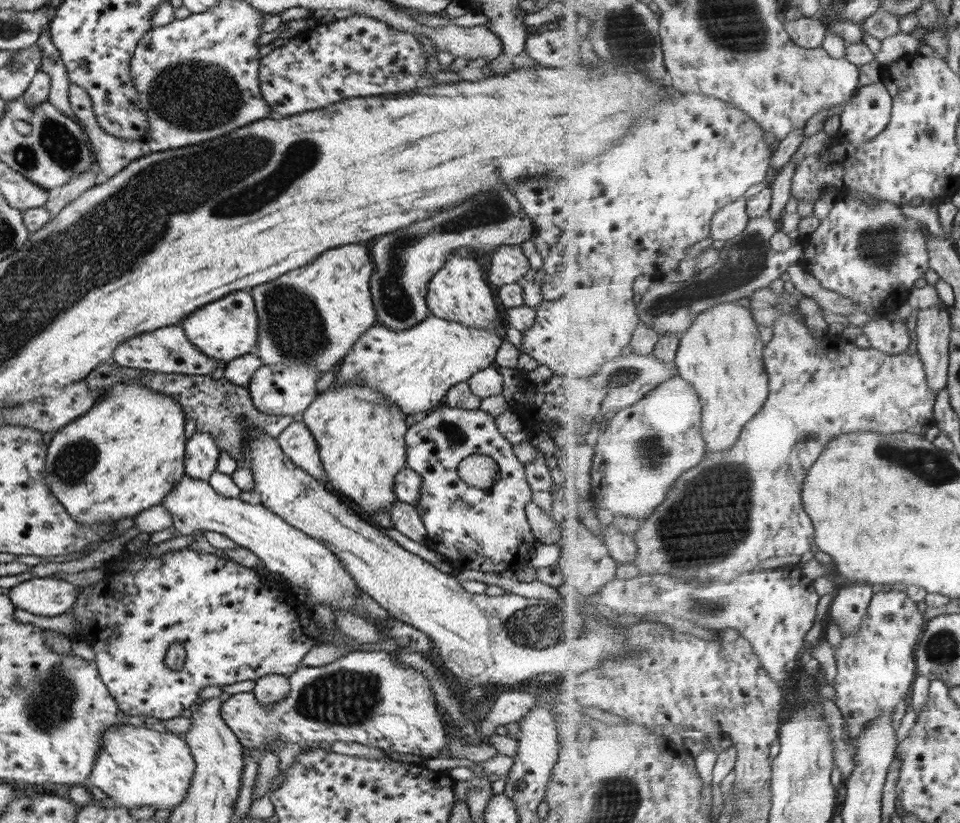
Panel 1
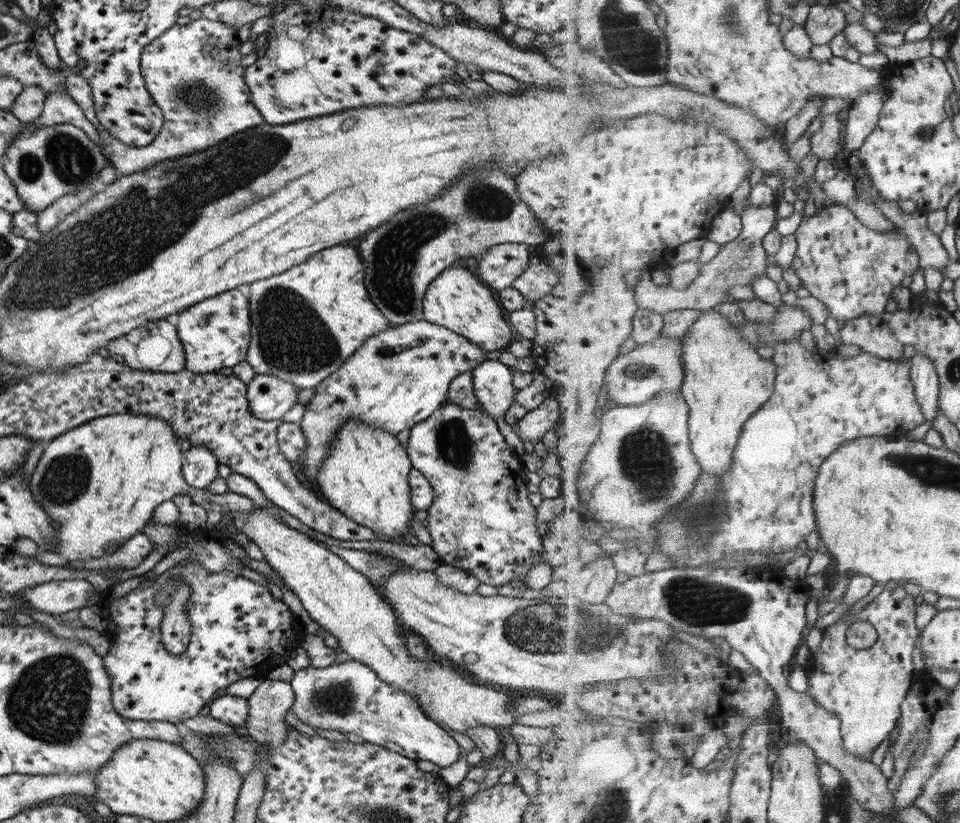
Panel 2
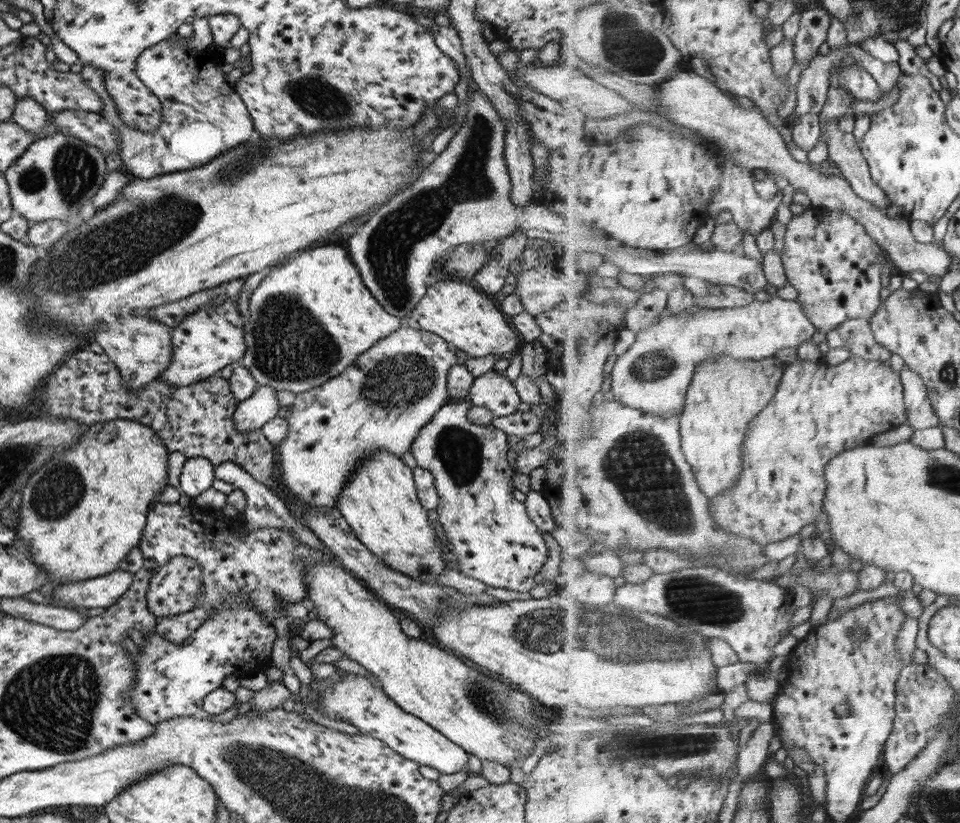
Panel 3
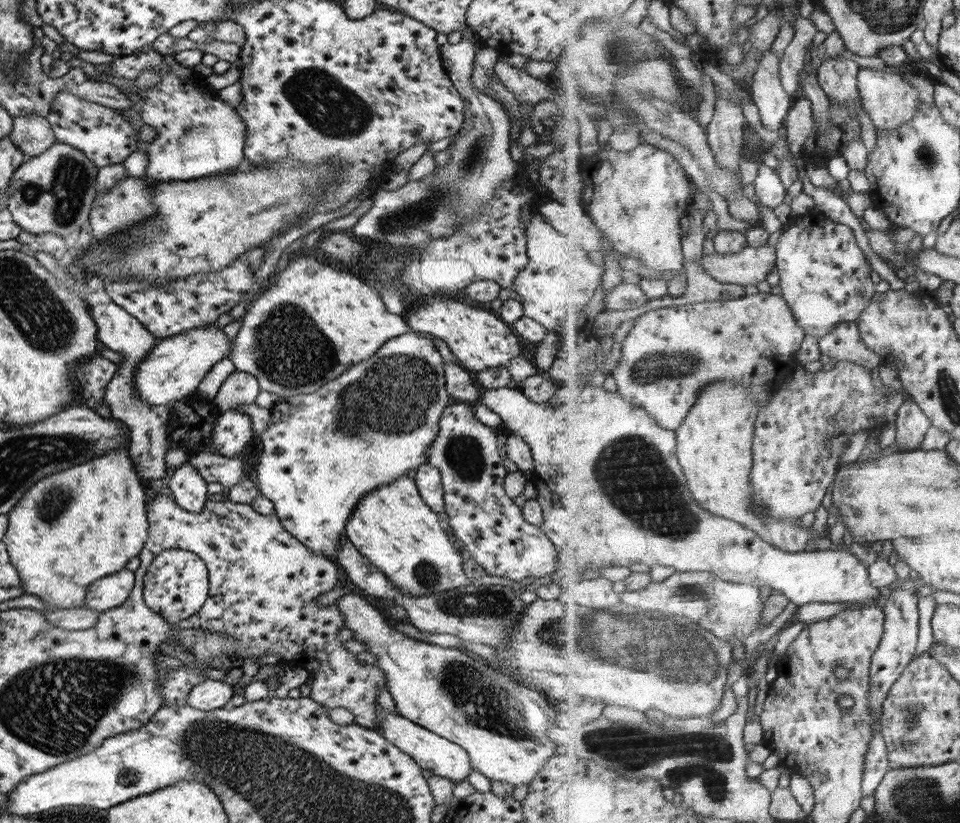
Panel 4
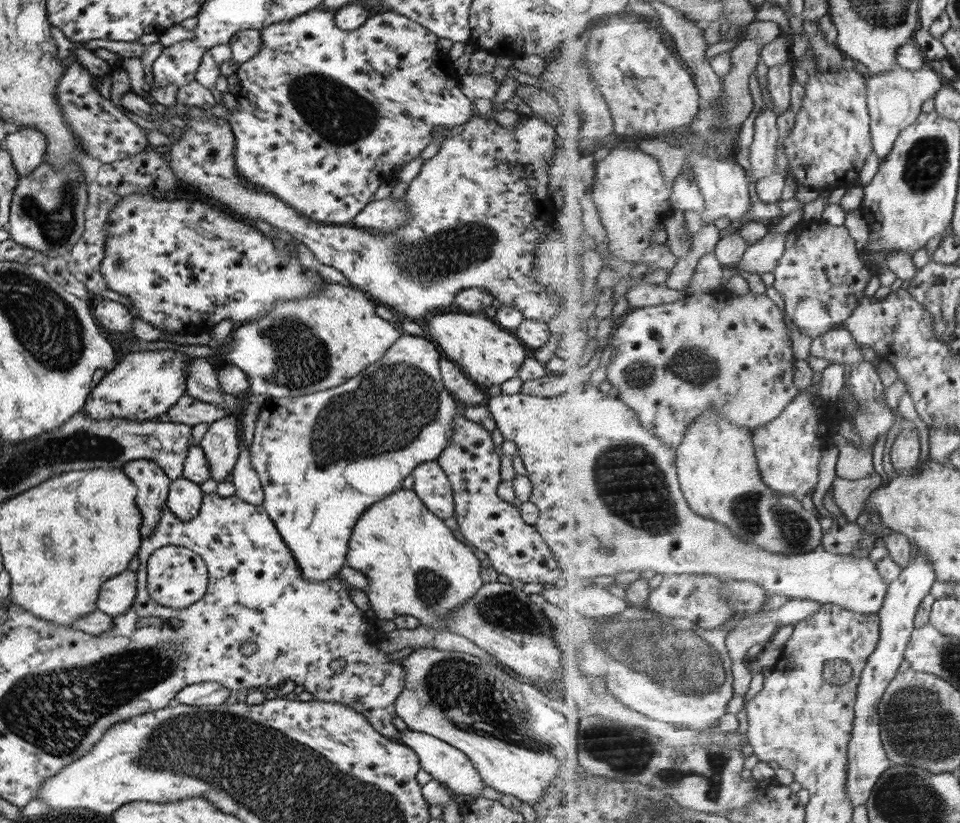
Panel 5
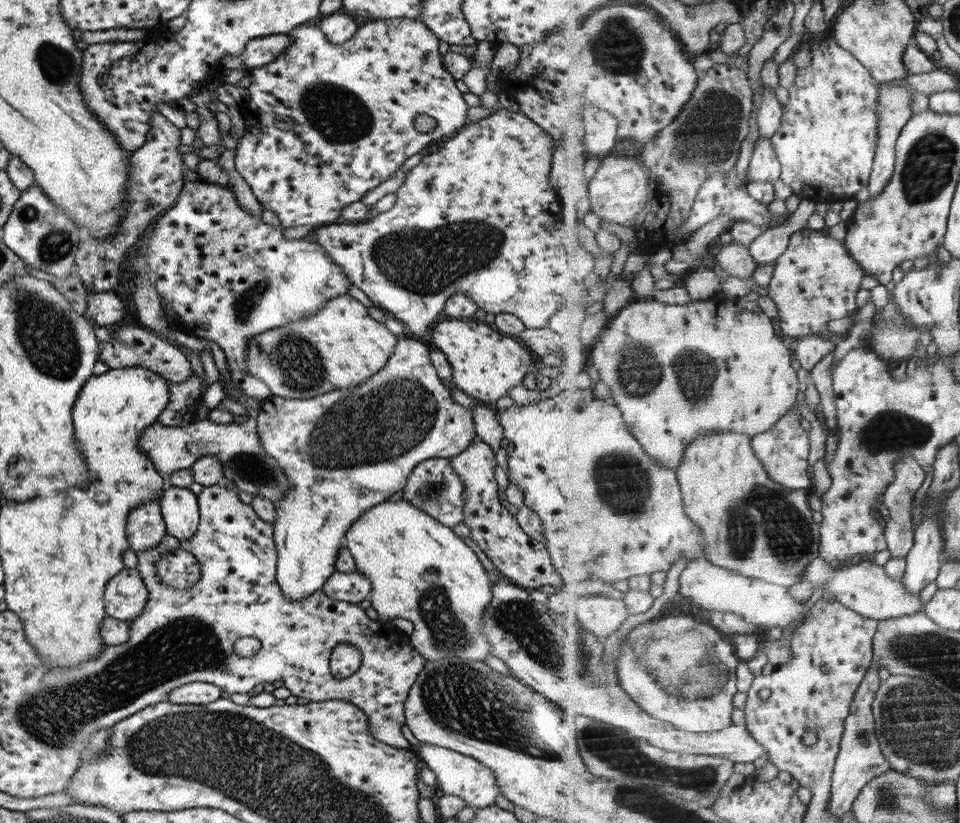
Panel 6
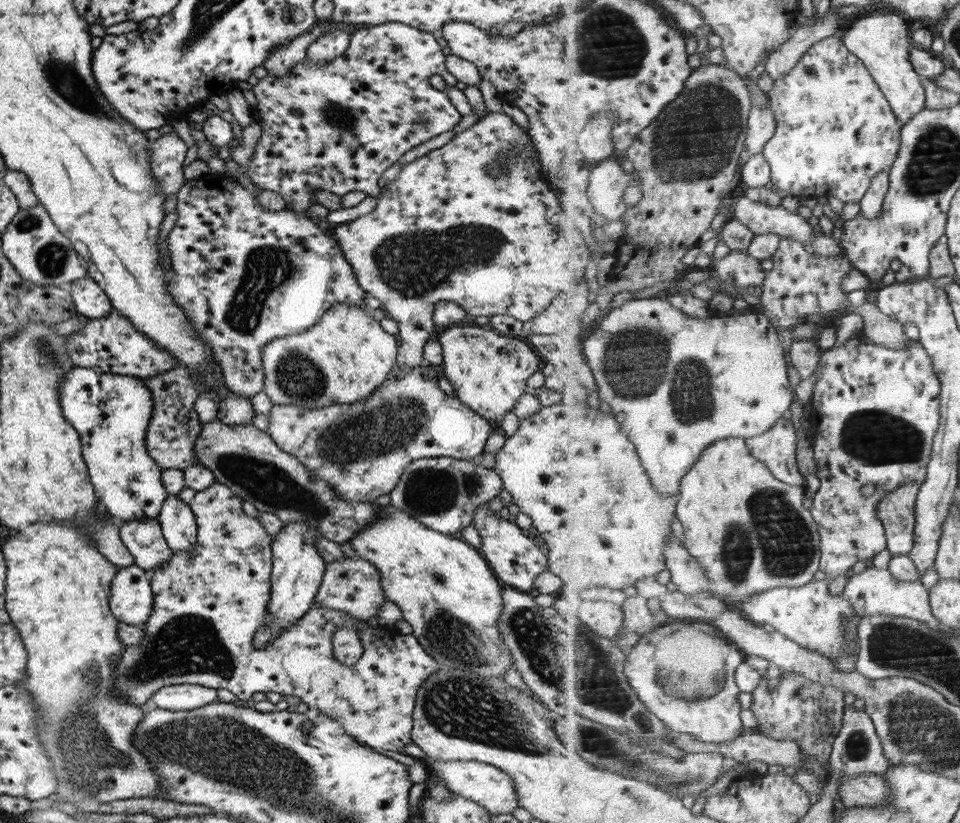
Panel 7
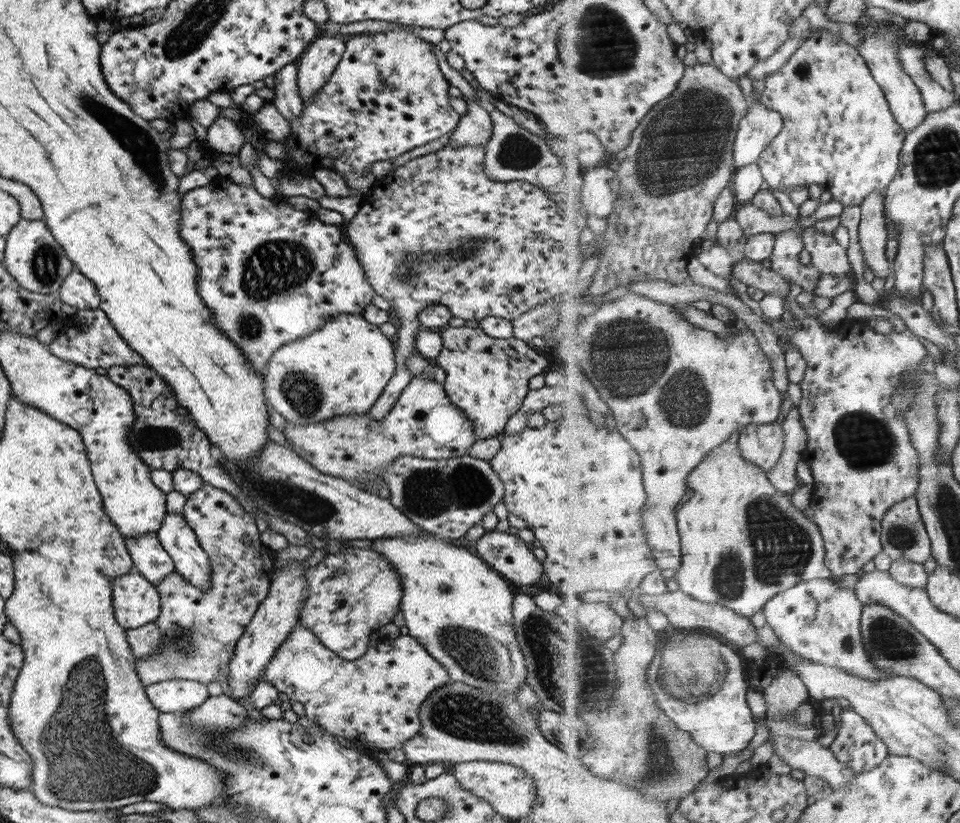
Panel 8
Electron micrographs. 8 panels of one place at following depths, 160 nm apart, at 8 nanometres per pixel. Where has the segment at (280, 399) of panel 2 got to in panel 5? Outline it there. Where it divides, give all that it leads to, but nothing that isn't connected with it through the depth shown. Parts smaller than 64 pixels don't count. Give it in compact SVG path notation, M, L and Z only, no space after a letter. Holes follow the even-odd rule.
M233 415L208 424L199 443L209 468L209 479L221 483L232 473L239 454L239 419Z

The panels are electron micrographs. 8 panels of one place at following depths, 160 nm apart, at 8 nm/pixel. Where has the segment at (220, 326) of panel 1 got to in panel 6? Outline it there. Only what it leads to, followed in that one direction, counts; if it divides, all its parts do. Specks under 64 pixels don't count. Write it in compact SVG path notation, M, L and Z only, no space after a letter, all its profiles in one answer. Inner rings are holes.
M131 366L87 378L71 408L74 440L85 458L88 472L93 472L95 480L116 495L119 506L127 511L139 503L159 500L166 487L152 462L137 446L137 439L141 429L158 420L167 405L167 397L167 380L145 368Z

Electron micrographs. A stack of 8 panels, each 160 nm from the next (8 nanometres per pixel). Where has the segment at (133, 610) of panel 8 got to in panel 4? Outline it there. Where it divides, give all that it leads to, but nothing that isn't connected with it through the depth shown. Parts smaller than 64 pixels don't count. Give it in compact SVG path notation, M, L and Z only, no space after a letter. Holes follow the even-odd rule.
M127 569L102 576L87 586L84 606L97 612L111 610L127 600L134 581L134 572Z

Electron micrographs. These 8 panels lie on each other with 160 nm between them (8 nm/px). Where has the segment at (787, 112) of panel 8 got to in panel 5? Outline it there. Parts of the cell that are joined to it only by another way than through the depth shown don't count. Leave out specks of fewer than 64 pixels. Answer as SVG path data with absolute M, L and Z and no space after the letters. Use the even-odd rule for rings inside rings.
M846 56L844 59L844 66L840 70L830 70L827 74L812 72L808 85L805 86L803 106L795 116L794 127L783 140L785 156L797 185L805 185L819 192L831 191L837 187L848 190L855 186L862 176L868 156L874 151L872 116L868 107L868 75L861 75L855 70L853 59Z

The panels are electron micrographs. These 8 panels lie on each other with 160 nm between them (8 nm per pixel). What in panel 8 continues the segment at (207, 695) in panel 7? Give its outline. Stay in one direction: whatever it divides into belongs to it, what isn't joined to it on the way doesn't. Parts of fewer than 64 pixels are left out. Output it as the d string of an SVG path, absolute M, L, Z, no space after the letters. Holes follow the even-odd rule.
M178 678L148 684L144 691L149 702L160 713L185 713L208 697L203 683Z

